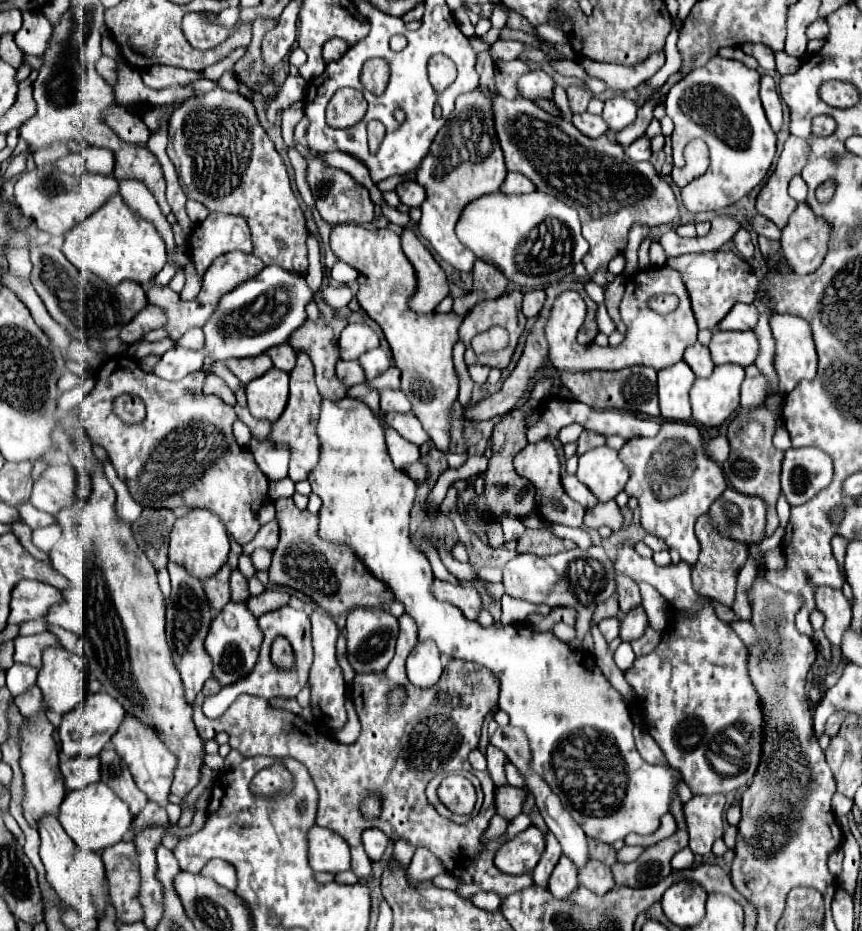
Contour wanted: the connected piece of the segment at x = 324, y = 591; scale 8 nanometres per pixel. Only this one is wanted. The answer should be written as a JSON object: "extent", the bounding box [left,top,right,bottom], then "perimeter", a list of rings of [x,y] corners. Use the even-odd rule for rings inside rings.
{"extent":[269,498,393,616],"perimeter":[[[279,498],[275,502],[277,520],[281,526],[281,540],[273,552],[273,564],[269,568],[269,582],[295,588],[313,598],[323,610],[339,616],[357,606],[375,608],[381,606],[381,596],[393,592],[385,582],[377,580],[367,566],[359,560],[355,550],[347,544],[333,544],[319,538],[319,518],[309,510],[299,510],[293,498]]]}

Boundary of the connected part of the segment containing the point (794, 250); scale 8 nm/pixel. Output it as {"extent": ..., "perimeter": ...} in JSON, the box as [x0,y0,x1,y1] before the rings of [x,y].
{"extent":[781,204,829,274],"perimeter":[[[799,204],[791,214],[781,234],[781,246],[787,262],[797,274],[813,272],[821,264],[821,258],[825,258],[829,240],[827,228],[825,220],[817,218],[807,204]]]}

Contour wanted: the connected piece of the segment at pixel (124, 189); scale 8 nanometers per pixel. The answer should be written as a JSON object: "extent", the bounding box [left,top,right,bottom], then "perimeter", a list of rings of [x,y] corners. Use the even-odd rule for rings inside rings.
{"extent":[119,180,175,250],"perimeter":[[[121,180],[121,190],[119,194],[123,196],[125,204],[137,212],[141,218],[145,218],[147,222],[155,224],[155,228],[159,230],[161,238],[167,244],[167,250],[175,248],[175,240],[173,240],[173,232],[171,232],[171,224],[165,220],[163,212],[159,210],[153,194],[149,190],[145,190],[145,186],[141,186],[141,182],[133,182],[133,180]]]}

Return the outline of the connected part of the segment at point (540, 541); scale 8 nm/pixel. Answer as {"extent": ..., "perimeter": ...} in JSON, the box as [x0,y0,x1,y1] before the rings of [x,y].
{"extent":[517,530,577,554],"perimeter":[[[525,530],[523,536],[517,540],[517,554],[559,554],[567,552],[571,548],[577,548],[571,540],[557,540],[547,530]]]}

